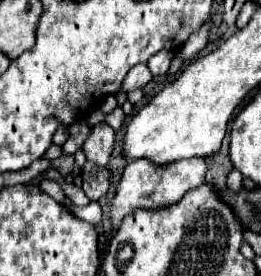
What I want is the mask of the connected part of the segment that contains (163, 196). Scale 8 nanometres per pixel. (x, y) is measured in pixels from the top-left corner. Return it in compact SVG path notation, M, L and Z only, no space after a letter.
M133 159L133 163L129 163L123 171L123 177L117 187L117 195L113 199L113 207L109 213L113 221L113 233L117 231L121 219L133 209L137 207L157 209L181 199L189 189L205 181L205 171L207 171L207 159L181 159L179 163L169 163L169 167L153 167L149 159Z

